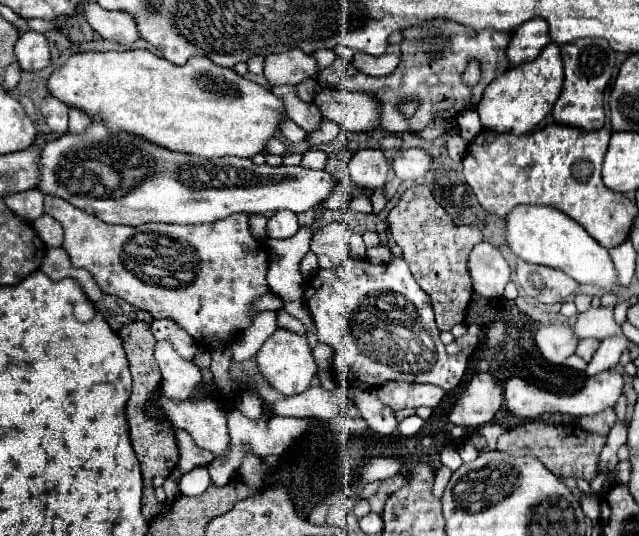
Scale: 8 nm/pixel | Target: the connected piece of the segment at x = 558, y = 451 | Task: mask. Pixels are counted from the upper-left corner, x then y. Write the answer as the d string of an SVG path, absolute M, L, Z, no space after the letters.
M538 421L514 427L498 439L498 449L504 453L532 455L540 459L558 477L574 477L574 479L582 477L586 481L594 479L594 475L598 473L596 463L598 463L600 449L604 445L606 445L604 435L588 433L582 427L554 427L554 425L544 425Z

